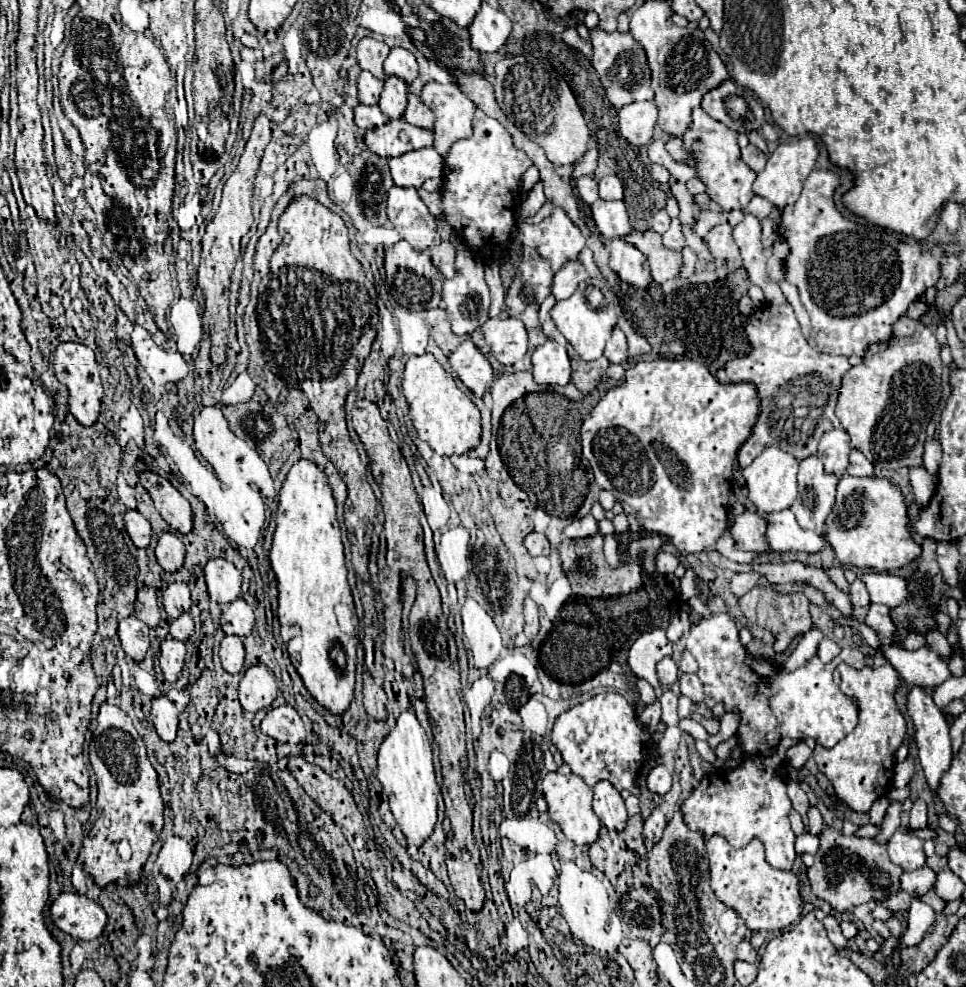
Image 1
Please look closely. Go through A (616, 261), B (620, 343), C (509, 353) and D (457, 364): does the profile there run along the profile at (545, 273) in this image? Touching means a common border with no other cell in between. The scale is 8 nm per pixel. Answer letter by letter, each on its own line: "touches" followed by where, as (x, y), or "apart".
A: apart
B: apart
C: touches (520, 321)
D: apart

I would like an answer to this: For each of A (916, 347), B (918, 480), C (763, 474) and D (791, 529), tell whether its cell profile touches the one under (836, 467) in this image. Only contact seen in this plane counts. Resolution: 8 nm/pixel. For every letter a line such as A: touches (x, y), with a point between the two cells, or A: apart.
A: touches (848, 435)
B: apart
C: apart
D: apart

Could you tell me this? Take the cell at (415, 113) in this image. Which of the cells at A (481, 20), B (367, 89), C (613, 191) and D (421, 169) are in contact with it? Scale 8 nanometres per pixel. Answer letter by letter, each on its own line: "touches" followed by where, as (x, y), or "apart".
A: apart
B: apart
C: apart
D: apart

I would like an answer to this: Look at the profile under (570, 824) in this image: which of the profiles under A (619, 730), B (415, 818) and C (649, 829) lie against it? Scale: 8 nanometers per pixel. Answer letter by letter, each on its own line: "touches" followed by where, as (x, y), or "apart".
A: touches (582, 779)
B: apart
C: apart

